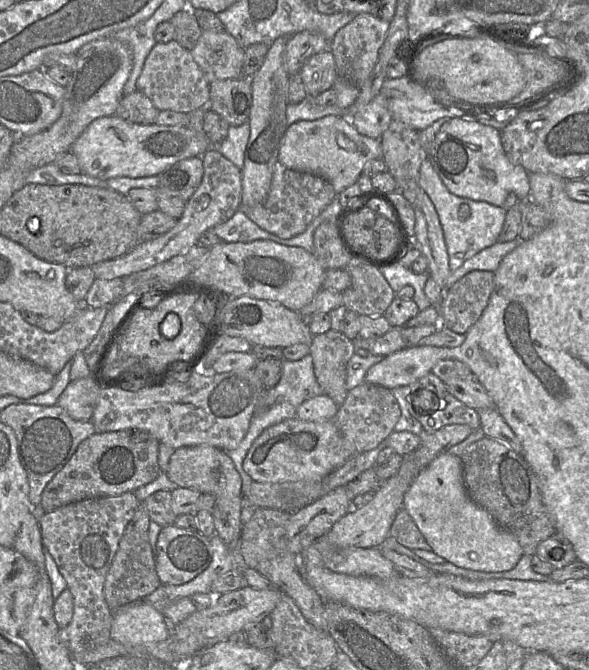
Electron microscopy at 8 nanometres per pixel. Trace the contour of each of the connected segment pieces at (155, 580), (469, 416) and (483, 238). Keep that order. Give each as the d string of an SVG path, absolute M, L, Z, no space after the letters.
M140 503L133 518L125 528L118 551L106 576L105 601L112 610L142 600L162 585L156 572L155 554L149 539L150 521L146 509Z
M442 384L444 397L438 410L432 413L420 413L410 402L410 414L421 423L425 433L433 433L451 424L465 424L473 430L480 429L478 412L454 397L446 384Z
M428 158L422 162L420 167L419 186L429 196L439 215L451 272L457 270L466 260L472 258L480 251L498 242L506 219L506 207L459 197L451 193Z

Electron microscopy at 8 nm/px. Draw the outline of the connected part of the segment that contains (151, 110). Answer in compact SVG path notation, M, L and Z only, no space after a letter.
M136 90L122 97L115 115L132 123L148 125L156 122L158 113L153 102Z

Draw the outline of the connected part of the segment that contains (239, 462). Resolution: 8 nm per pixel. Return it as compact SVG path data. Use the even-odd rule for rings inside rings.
M310 354L304 356L298 361L282 360L281 367L282 376L280 381L273 388L263 391L260 398L259 407L251 419L250 426L245 437L236 449L225 451L232 459L236 469L238 470L242 478L242 525L251 518L254 511L258 508L255 505L245 505L245 500L243 500L243 496L247 494L247 491L251 483L253 482L252 477L248 475L243 469L244 458L247 455L253 442L266 428L274 424L280 423L286 419L297 417L297 410L305 400L311 399L323 393L322 388L318 384L317 379L315 377L313 369L313 360Z

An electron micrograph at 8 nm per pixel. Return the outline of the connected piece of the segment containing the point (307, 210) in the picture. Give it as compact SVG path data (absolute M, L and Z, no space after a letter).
M276 161L270 190L264 203L256 206L240 204L239 209L261 229L282 239L303 233L308 225L337 197L330 182L321 176L291 170Z

